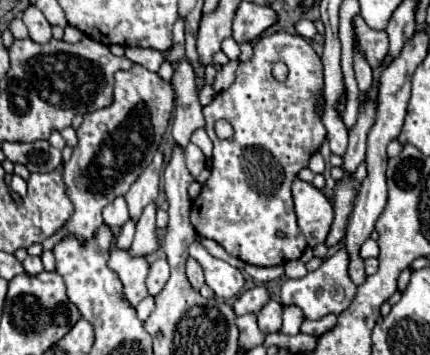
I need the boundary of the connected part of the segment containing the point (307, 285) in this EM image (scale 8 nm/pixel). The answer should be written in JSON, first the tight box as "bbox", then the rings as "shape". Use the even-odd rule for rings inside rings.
{"bbox":[281,249,357,320],"shape":[[[341,249],[325,260],[315,272],[309,272],[305,278],[287,280],[281,288],[283,304],[297,304],[309,320],[319,320],[327,314],[341,314],[357,294],[357,286],[349,278],[348,263],[348,253]]]}

